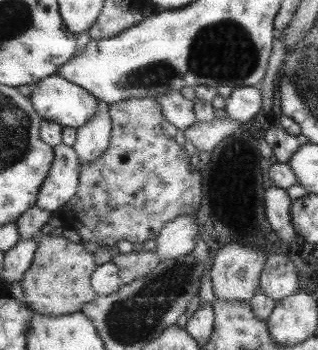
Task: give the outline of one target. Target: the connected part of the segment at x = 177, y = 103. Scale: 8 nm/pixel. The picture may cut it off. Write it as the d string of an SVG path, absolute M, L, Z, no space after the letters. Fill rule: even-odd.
M180 89L169 90L166 95L159 98L159 101L163 105L165 119L177 129L184 132L198 122L195 103L193 100L186 99Z

